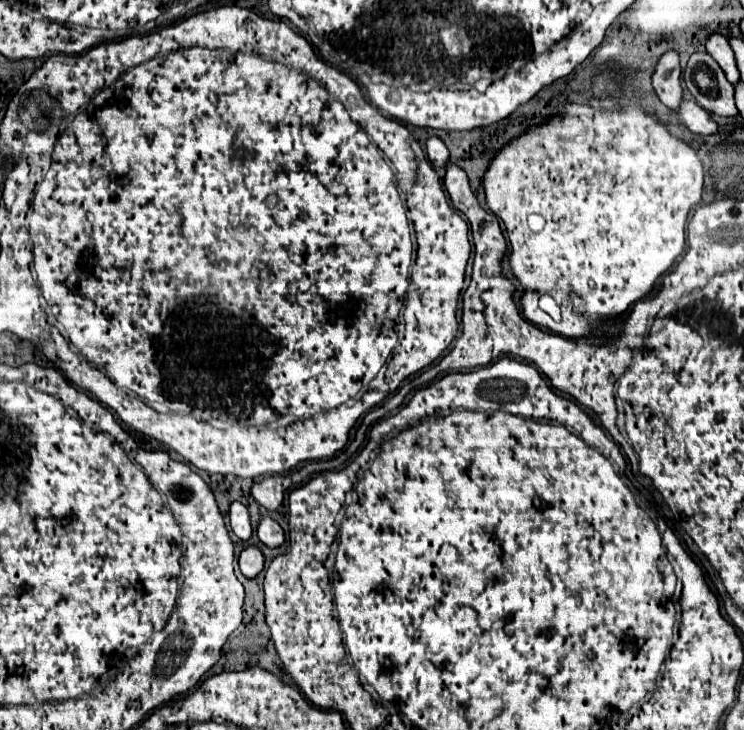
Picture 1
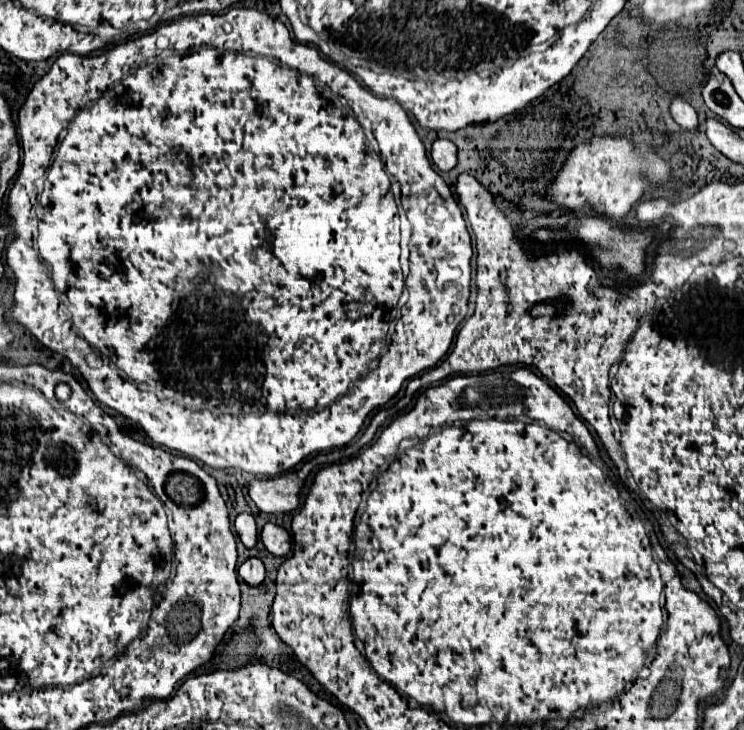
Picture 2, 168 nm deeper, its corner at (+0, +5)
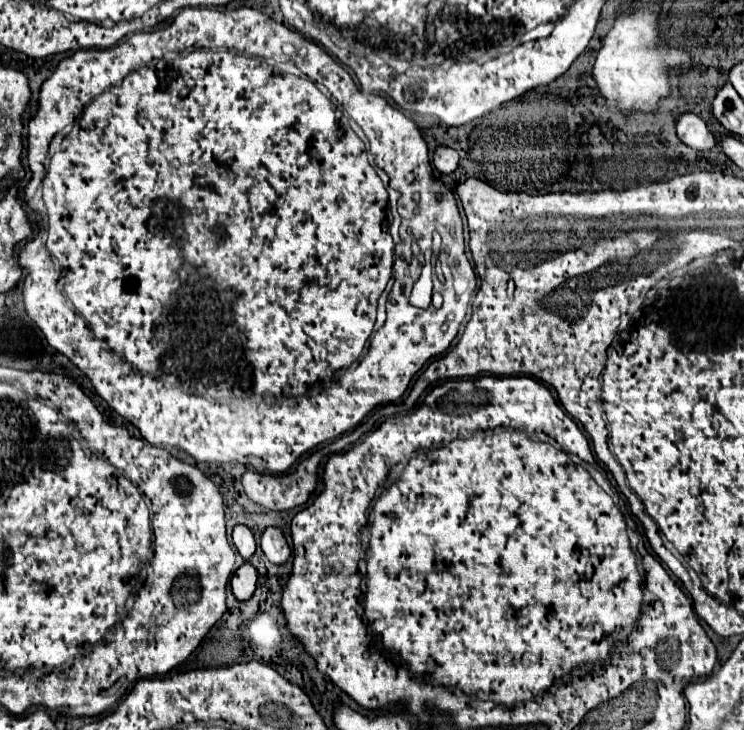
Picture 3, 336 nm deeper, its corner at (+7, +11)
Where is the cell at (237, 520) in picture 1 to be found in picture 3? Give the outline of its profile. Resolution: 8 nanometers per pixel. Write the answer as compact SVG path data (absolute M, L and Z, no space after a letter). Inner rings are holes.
M235 526L235 530L233 530L233 542L235 542L237 552L241 554L241 558L245 562L249 562L249 558L255 554L255 548L257 548L253 532L247 526Z

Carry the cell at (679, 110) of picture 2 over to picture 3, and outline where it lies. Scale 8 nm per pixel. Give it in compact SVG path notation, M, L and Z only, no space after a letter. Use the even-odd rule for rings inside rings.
M683 114L677 118L677 136L681 138L683 144L703 152L703 150L711 150L717 146L715 136L711 134L711 130L707 128L707 124L695 116L695 114Z

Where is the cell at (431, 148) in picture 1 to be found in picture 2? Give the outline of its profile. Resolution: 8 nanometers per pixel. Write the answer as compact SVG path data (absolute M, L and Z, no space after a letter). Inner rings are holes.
M434 140L430 156L442 172L448 172L456 166L456 146L450 140Z

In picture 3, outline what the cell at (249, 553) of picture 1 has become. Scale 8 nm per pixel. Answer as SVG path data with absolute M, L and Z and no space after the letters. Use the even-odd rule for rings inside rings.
M243 564L231 578L231 592L239 602L245 602L253 596L257 586L257 570L251 564Z

